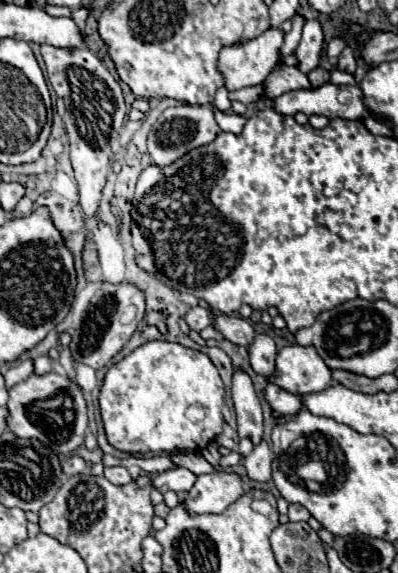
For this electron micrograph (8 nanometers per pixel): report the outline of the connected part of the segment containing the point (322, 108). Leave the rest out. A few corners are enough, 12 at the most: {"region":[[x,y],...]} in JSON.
{"region":[[357,86],[285,92],[273,110],[289,116],[369,116]]}

